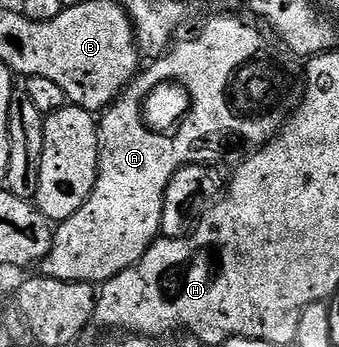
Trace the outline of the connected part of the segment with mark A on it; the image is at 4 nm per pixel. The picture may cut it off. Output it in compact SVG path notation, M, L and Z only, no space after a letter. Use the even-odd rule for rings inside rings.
M240 17L210 18L197 37L189 41L177 40L163 57L155 58L149 64L152 65L149 69L141 68L132 82L120 91L120 96L103 110L96 126L96 182L86 203L82 203L70 219L55 226L50 251L38 265L43 276L63 281L103 283L137 265L161 236L164 192L176 170L193 164L197 158L208 163L216 149L239 133L255 143L265 140L266 126L240 121L231 114L220 94L228 74L260 43L263 30L256 25L247 25ZM172 85L180 87L186 97L182 119L168 120L164 130L144 129L136 115L140 97L146 91L159 91L160 87Z

